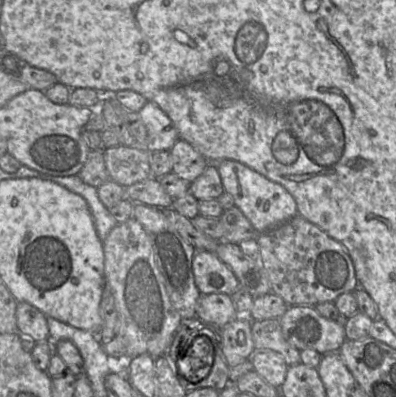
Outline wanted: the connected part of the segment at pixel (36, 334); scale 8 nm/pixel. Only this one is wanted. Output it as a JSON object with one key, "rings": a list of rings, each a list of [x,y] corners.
{"rings":[[[18,302],[16,309],[18,333],[22,337],[31,337],[36,342],[49,339],[47,316],[28,302]]]}

